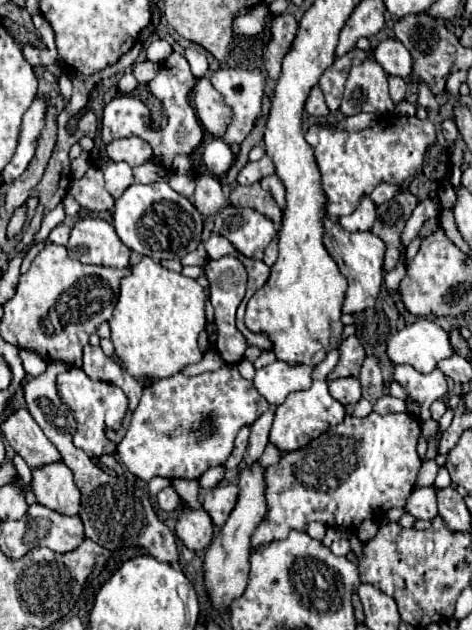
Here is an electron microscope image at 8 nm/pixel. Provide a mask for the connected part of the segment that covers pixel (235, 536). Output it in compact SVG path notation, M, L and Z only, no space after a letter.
M255 461L255 465L247 467L243 465L239 475L239 497L237 505L231 511L227 523L219 531L219 535L213 539L205 553L203 571L205 571L205 587L209 591L209 597L217 609L229 607L233 599L237 599L245 587L247 587L247 575L249 575L249 555L251 555L251 535L257 529L257 525L263 521L267 513L267 499L265 499L265 469Z

